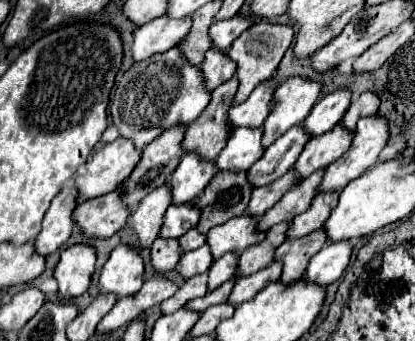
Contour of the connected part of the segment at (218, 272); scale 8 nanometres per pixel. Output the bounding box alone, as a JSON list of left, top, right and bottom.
[209,252,239,290]

